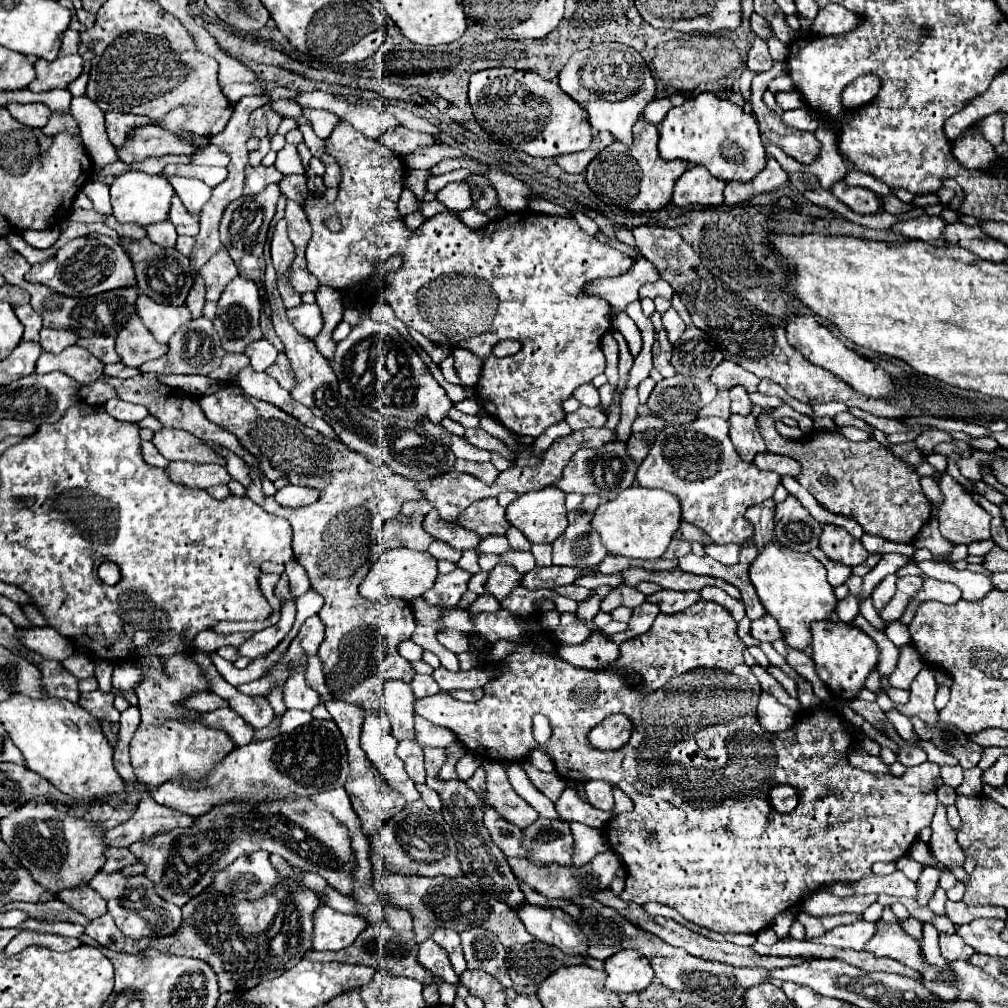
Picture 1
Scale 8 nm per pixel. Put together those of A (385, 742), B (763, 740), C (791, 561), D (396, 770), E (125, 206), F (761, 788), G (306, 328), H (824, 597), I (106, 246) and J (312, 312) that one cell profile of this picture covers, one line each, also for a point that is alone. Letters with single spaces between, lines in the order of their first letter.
A D
B F
C H
E
G J
I

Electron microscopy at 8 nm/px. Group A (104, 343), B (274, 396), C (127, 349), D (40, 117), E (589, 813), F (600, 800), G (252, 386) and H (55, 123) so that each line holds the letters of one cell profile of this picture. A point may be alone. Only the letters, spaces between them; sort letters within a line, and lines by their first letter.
A
B G
C
D
E
F
H

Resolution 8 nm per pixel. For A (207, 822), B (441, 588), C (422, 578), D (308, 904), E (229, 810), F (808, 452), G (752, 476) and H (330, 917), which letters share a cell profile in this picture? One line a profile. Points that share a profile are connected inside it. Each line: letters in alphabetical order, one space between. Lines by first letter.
A E
B
C
D
F
G
H

